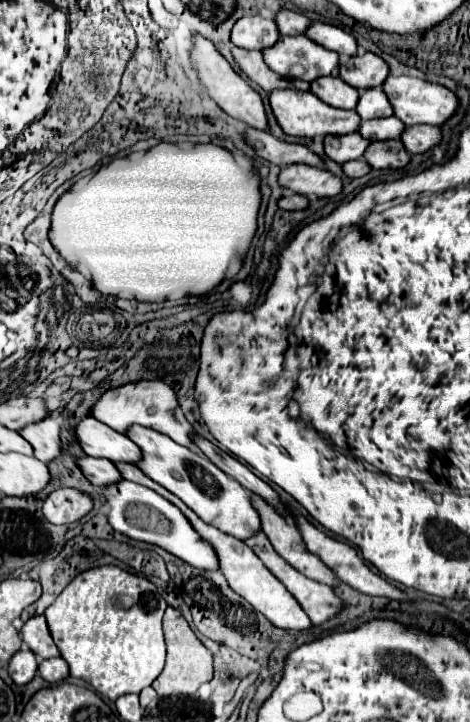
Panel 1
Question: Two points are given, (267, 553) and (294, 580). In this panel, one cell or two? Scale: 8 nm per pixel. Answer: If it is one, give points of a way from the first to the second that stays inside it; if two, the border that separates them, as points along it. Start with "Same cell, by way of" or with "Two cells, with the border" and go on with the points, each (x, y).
Same cell, by way of (280, 567)

